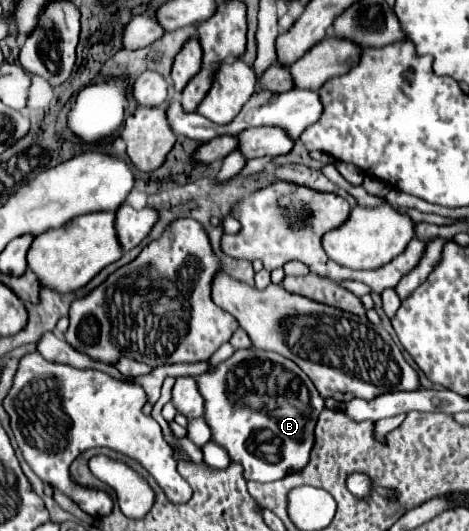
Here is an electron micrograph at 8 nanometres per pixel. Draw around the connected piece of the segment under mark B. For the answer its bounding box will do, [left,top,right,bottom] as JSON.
[197,348,325,482]

